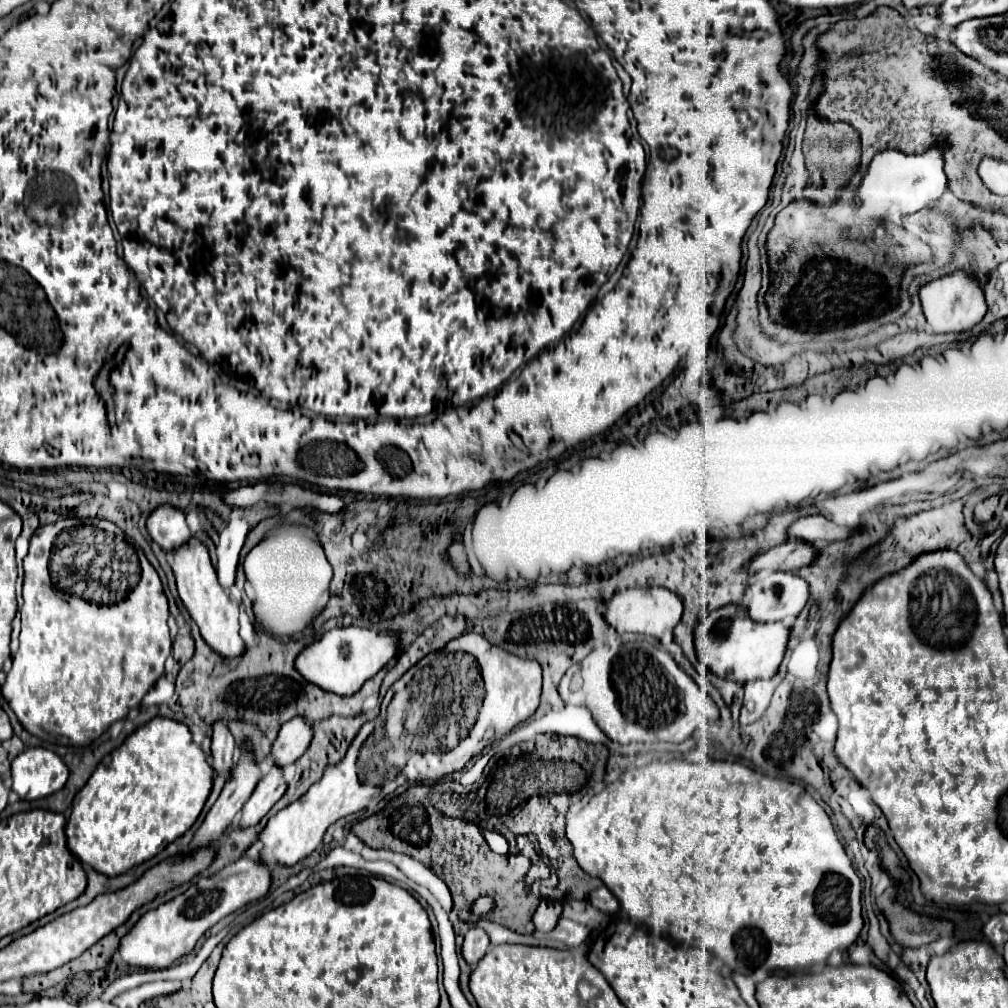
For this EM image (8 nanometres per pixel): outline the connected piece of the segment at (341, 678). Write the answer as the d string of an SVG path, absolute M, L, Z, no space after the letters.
M365 627L331 629L297 655L295 669L305 681L309 679L309 683L319 689L347 697L357 693L363 683L375 677L387 663L395 661L399 655L399 645L401 635L395 631L371 631Z

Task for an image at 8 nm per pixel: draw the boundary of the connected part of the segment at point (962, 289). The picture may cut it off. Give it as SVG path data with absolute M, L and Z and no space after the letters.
M953 271L951 275L939 277L935 281L929 281L919 287L919 301L927 319L927 325L933 333L961 333L975 327L985 311L985 297L979 281L973 275L967 275L965 271Z

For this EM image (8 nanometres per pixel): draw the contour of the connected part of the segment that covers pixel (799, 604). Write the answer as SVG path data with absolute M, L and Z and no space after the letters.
M765 573L749 585L753 599L747 603L753 623L781 621L791 625L809 599L809 585L795 573Z

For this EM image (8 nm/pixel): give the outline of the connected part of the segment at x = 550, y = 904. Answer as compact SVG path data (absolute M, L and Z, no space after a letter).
M543 899L543 901L541 901L541 905L537 907L535 915L533 915L535 929L537 929L537 931L543 931L543 933L551 931L551 929L557 925L559 917L561 917L561 909L563 909L563 907L561 907L561 903L559 903L559 901Z

